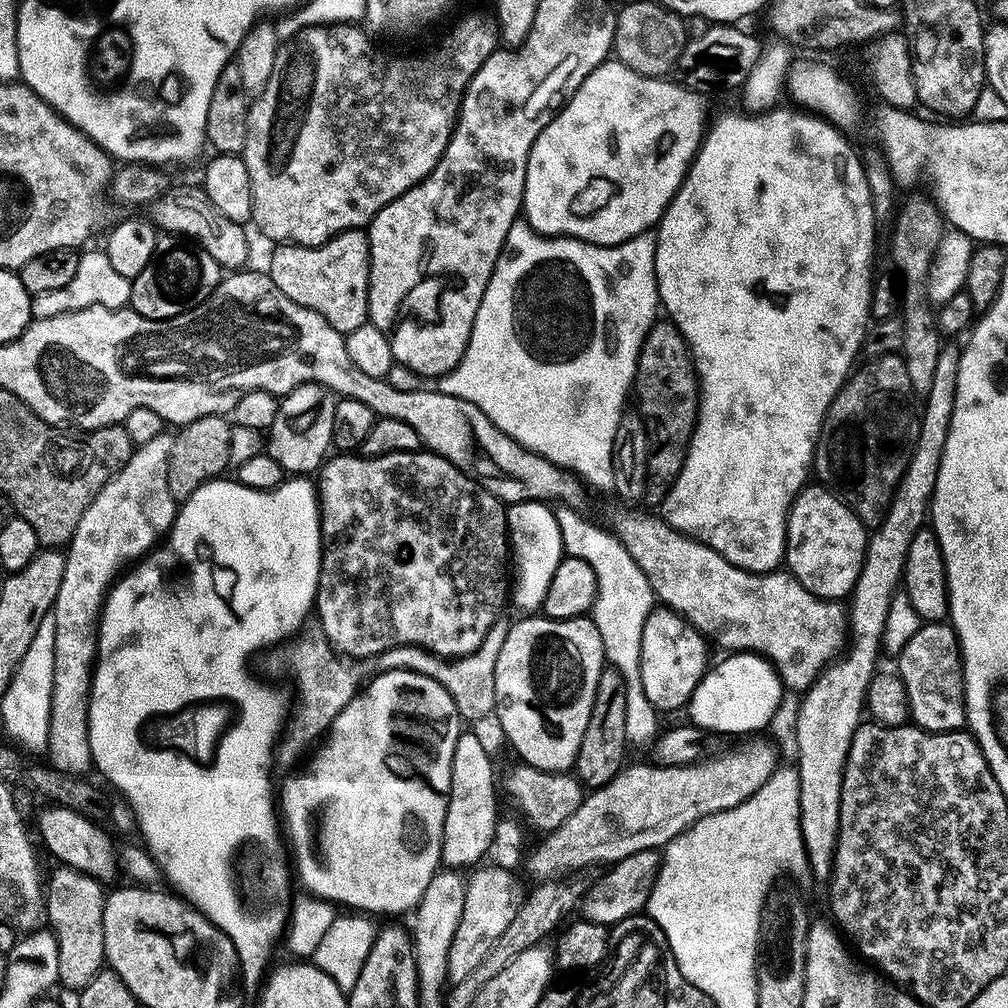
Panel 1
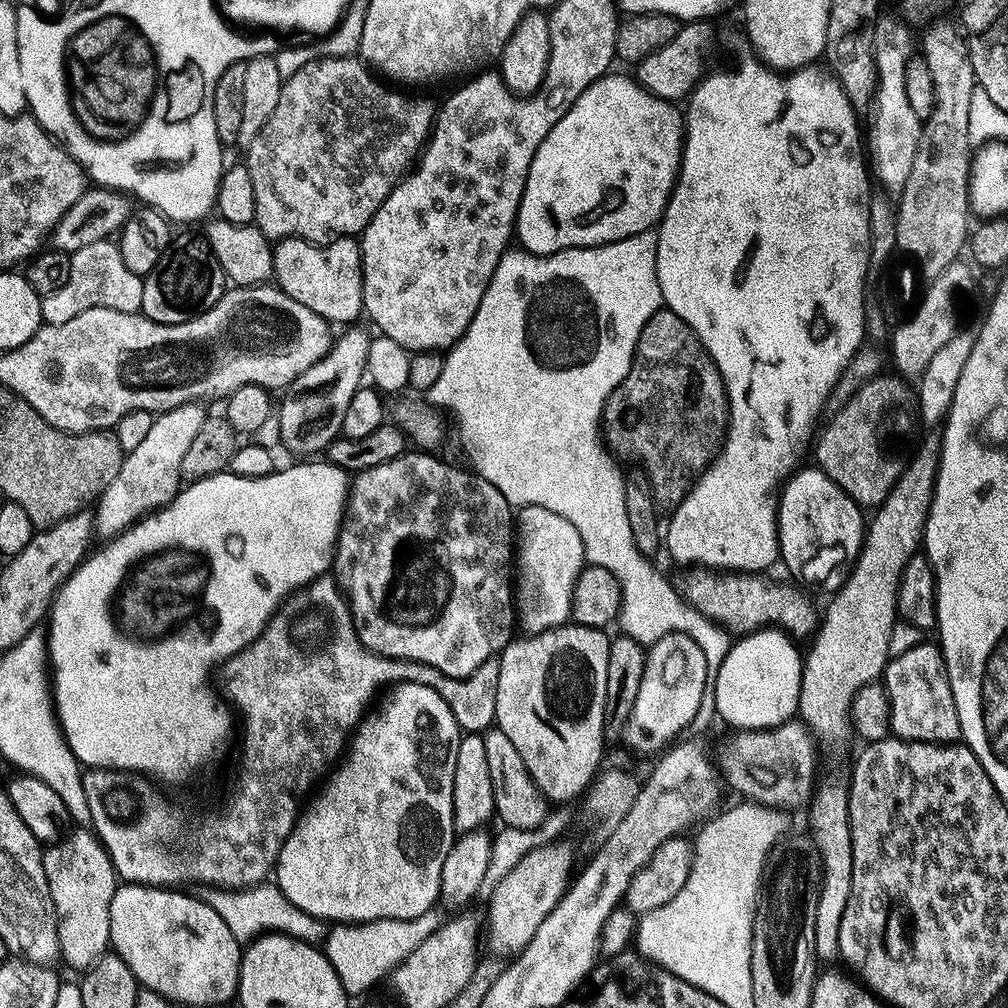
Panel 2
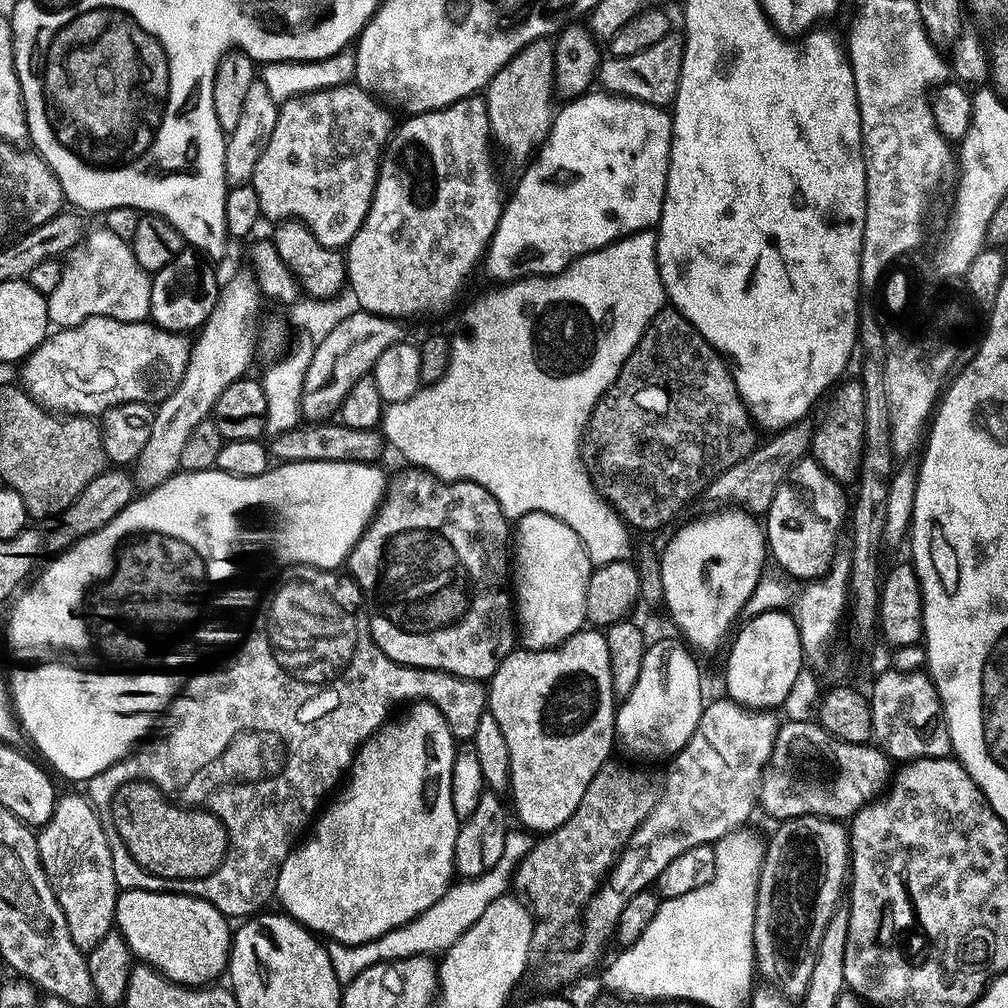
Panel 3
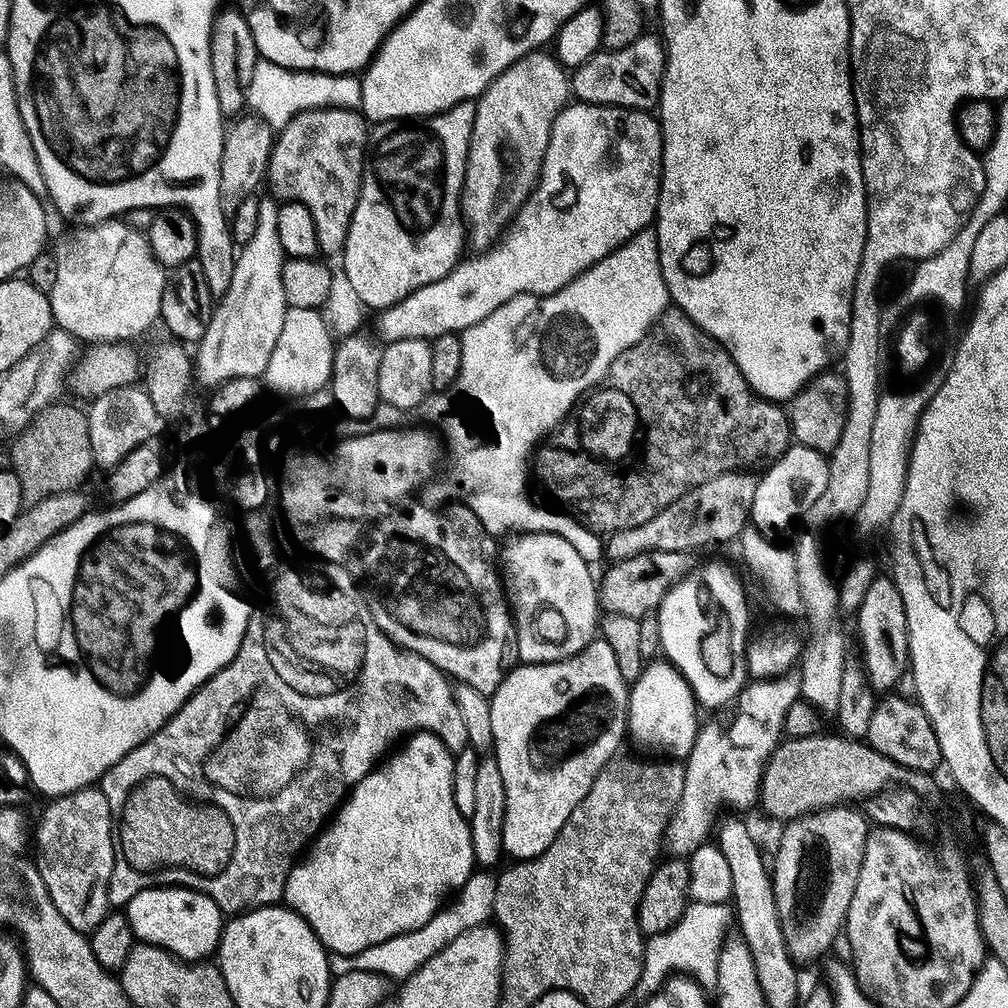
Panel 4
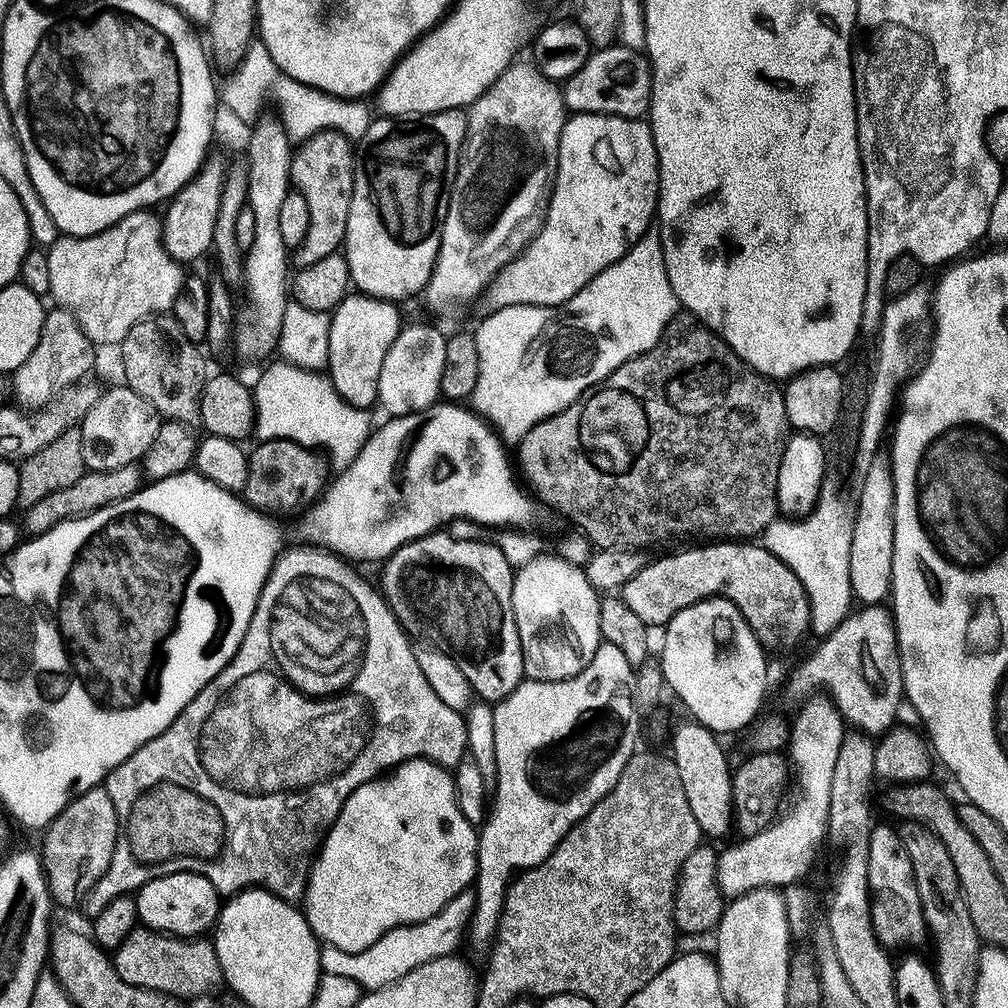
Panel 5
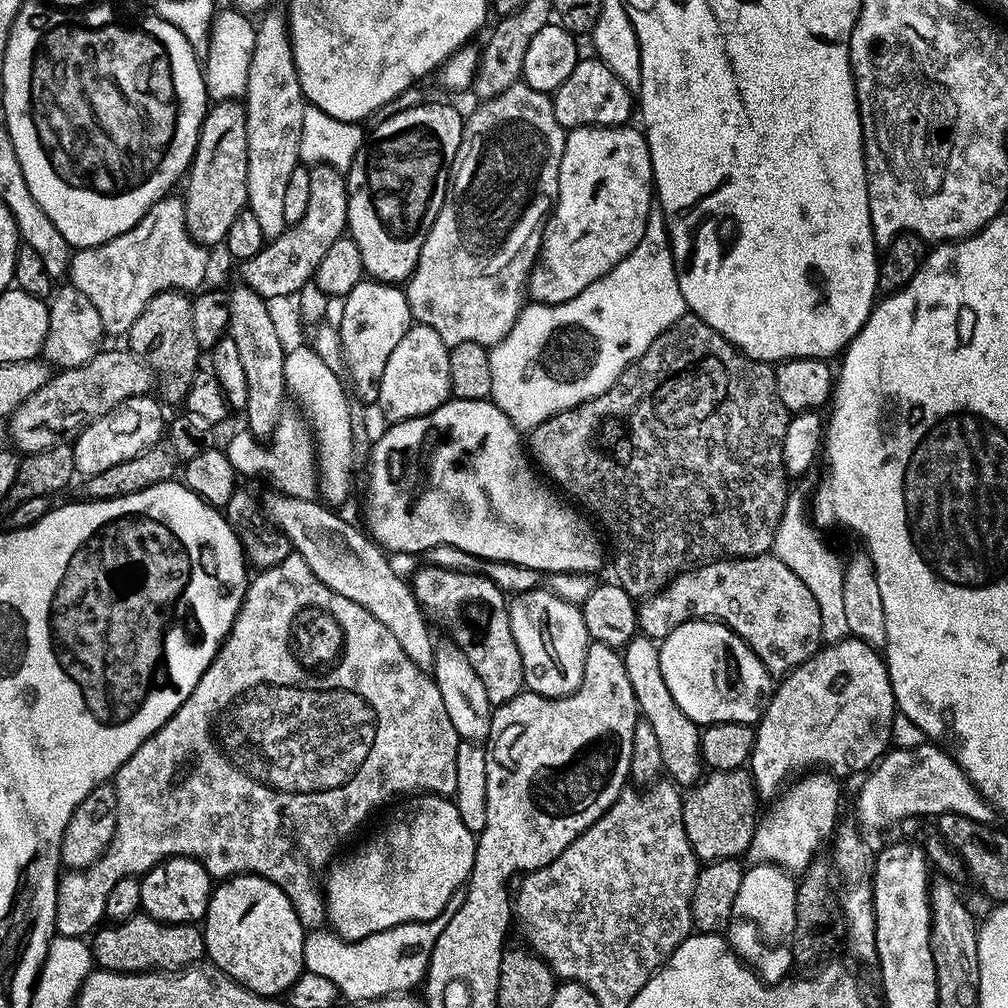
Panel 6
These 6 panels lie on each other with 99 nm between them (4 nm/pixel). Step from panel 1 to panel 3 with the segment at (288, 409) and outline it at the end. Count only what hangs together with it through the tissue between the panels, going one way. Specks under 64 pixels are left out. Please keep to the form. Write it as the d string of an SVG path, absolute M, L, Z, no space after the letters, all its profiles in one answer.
M357 310L338 323L333 331L315 345L313 358L306 372L304 390L301 393L300 414L305 421L320 422L339 413L344 399L350 394L354 382L365 379L372 367L382 358L390 346L405 339L399 319L379 316L373 312Z

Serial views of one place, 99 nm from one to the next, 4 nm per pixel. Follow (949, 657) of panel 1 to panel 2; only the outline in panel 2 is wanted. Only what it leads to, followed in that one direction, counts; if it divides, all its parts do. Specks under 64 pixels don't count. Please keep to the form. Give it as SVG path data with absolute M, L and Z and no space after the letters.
M925 642L906 650L906 654L891 657L884 667L882 683L889 700L888 726L895 739L931 744L951 744L961 739L944 653L935 643Z

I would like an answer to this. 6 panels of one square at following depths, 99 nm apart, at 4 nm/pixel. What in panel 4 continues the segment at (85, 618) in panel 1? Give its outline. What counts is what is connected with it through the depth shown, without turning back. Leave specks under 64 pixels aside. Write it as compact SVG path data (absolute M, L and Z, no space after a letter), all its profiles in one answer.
M267 199L260 200L258 227L254 229L250 242L243 244L237 251L230 286L227 287L226 294L215 301L206 334L202 334L194 348L194 380L207 390L215 390L219 384L225 384L234 378L263 377L270 354L278 341L278 334L282 331L283 316L289 308L282 290L282 266L286 257L282 242L278 242L278 204L275 199Z

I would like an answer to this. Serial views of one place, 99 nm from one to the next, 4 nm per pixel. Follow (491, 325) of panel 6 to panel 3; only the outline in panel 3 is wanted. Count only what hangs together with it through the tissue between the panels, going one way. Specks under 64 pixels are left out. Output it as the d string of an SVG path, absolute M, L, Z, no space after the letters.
M545 38L530 42L518 54L514 54L514 58L510 58L510 62L506 62L506 66L502 66L502 70L498 70L498 74L494 74L494 78L488 83L486 99L495 147L499 151L501 148L512 160L527 161L540 145L547 141L548 131L552 129L554 119L552 96L556 95L556 50L553 41Z

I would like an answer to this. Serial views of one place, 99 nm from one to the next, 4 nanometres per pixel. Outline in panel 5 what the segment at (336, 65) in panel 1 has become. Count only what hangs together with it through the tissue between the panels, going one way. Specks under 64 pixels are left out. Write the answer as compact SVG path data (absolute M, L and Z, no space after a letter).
M338 131L314 133L292 153L290 174L291 187L306 198L310 210L310 230L306 238L294 250L294 260L300 268L314 266L314 262L330 254L340 252L346 222L350 218L350 198L352 197L352 162L354 159L353 143Z

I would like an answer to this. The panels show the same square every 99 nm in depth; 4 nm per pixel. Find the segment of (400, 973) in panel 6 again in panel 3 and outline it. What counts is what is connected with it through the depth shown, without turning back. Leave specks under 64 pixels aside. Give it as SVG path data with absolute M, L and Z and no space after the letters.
M509 830L506 834L506 846L502 849L502 858L498 858L498 866L475 878L457 879L448 887L446 894L442 894L442 898L438 898L438 902L430 906L430 910L426 910L410 923L390 930L365 944L329 943L328 957L341 985L351 982L358 973L366 970L366 966L374 966L383 960L405 960L411 956L442 954L454 942L458 942L458 938L462 938L462 934L466 934L466 930L470 930L470 926L474 926L474 922L478 922L478 918L486 914L486 906L490 906L490 902L509 891L517 866L526 858L534 843L533 837L527 831L519 831Z

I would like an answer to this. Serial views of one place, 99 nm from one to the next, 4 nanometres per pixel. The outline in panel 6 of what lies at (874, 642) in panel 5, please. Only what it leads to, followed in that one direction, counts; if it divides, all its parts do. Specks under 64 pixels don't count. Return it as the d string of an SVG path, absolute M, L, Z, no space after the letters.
M845 638L836 644L821 647L816 655L775 685L766 707L761 711L755 725L756 741L750 757L750 771L757 793L761 797L775 797L793 774L817 766L823 766L837 778L848 776L851 772L867 773L889 751L893 743L892 723L895 720L898 720L898 709L888 673L888 662L877 649L857 638Z

